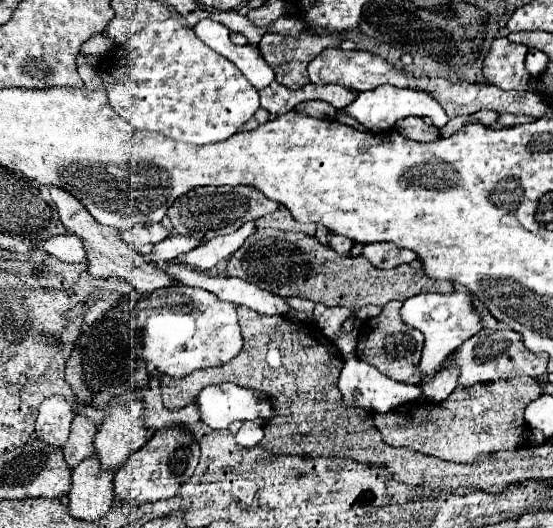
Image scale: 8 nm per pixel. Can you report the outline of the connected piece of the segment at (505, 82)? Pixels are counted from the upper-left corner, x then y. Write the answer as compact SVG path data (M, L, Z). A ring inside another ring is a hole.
M506 37L502 39L494 39L492 41L492 47L482 63L482 75L486 79L486 83L492 83L492 85L498 85L500 89L526 89L530 91L530 81L532 81L532 75L526 71L525 57L528 52L528 47L518 43L512 43L508 41Z

